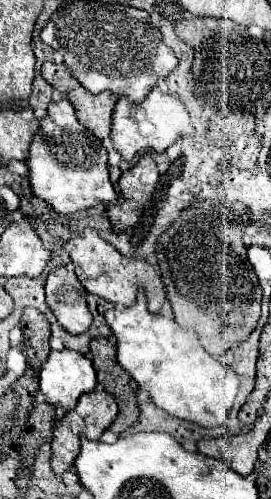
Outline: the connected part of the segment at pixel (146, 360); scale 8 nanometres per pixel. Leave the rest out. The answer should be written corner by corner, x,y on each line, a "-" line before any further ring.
140,289
138,299
136,299
136,303
134,303
132,307
106,311
106,315
104,315
104,317
106,317
106,323
112,327
112,331
114,331
116,339
118,339
118,363
120,363
120,365
122,365
122,367
130,373
130,377
132,377
132,379
134,379
134,381
136,381
142,389
146,389
146,391
150,393
150,399
156,403
156,407
164,409
168,415
172,415
172,417
176,417
176,419
184,419
184,421
196,423
196,425
200,425
200,427
216,427
216,425
224,425
224,423
226,423
228,411
232,409
234,397
236,397
236,393
238,393
238,375
236,375
230,367
222,367
218,359
214,359
210,353
206,353
206,351
204,351
204,347
198,343
198,337
196,337
192,331
186,331
186,329
178,327
178,325
174,323
174,319
164,319
162,315
152,315
152,313
146,309
146,295
142,293
142,289

